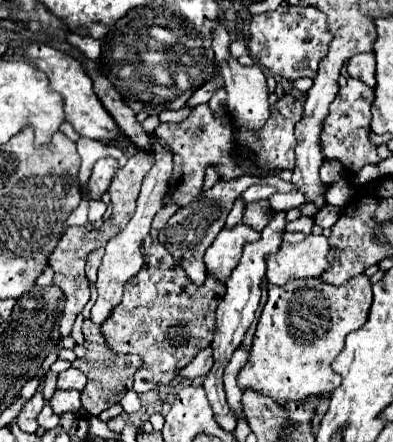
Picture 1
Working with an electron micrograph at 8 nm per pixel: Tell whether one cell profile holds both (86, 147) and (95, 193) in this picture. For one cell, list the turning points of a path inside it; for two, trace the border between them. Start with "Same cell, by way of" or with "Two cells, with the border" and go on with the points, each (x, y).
Two cells, with the border (88, 195), (87, 185), (96, 161), (108, 156), (118, 160)

